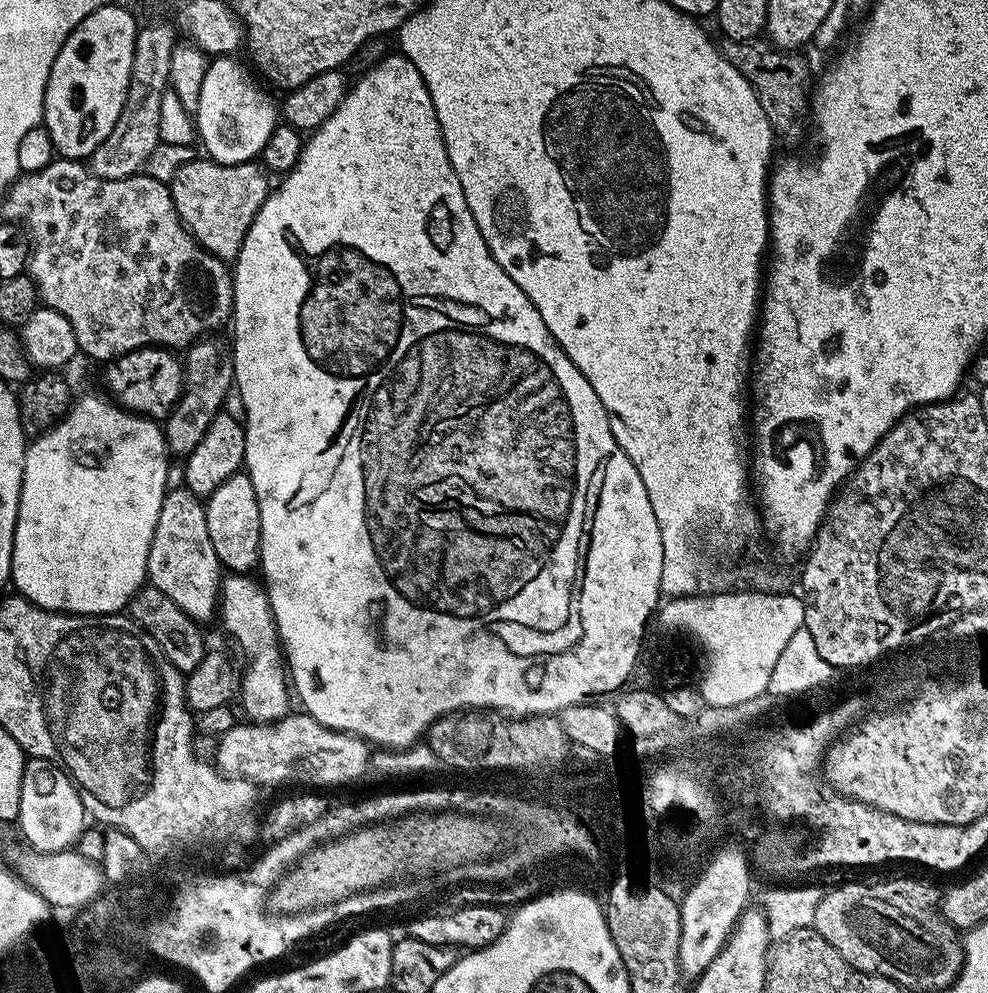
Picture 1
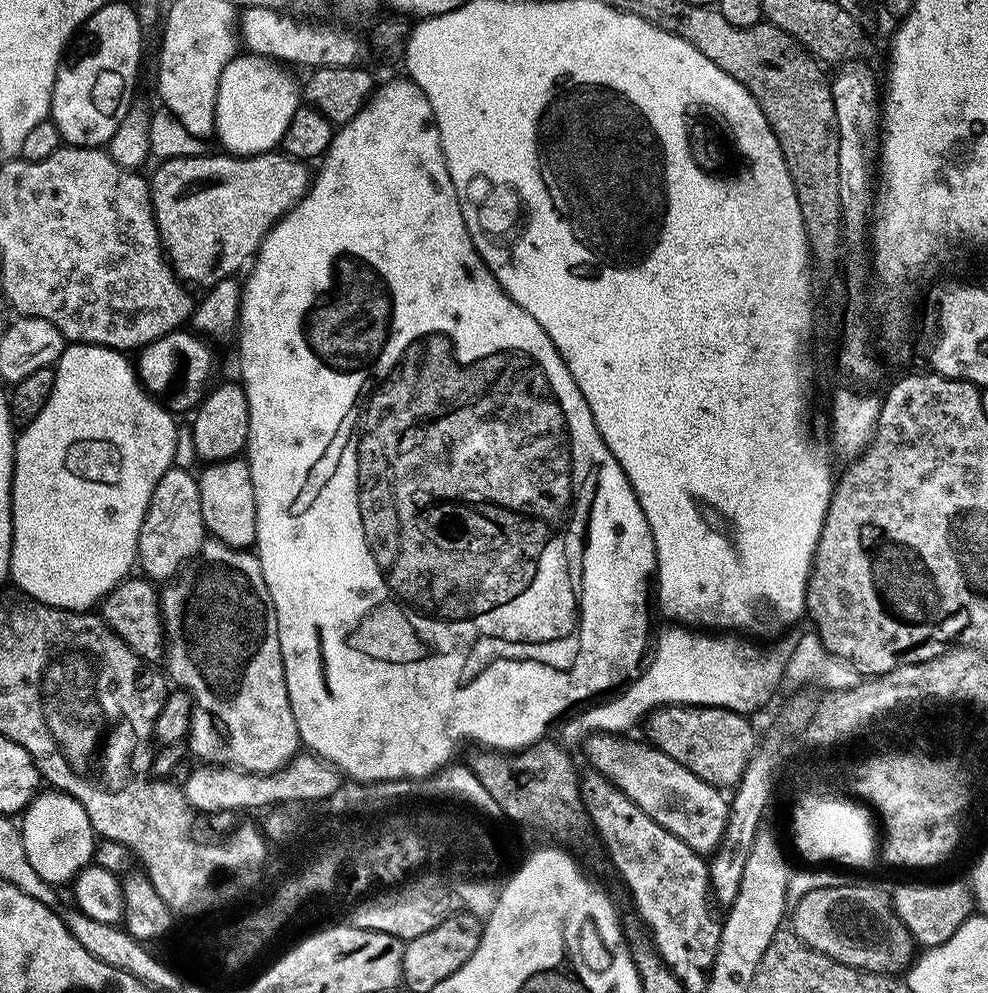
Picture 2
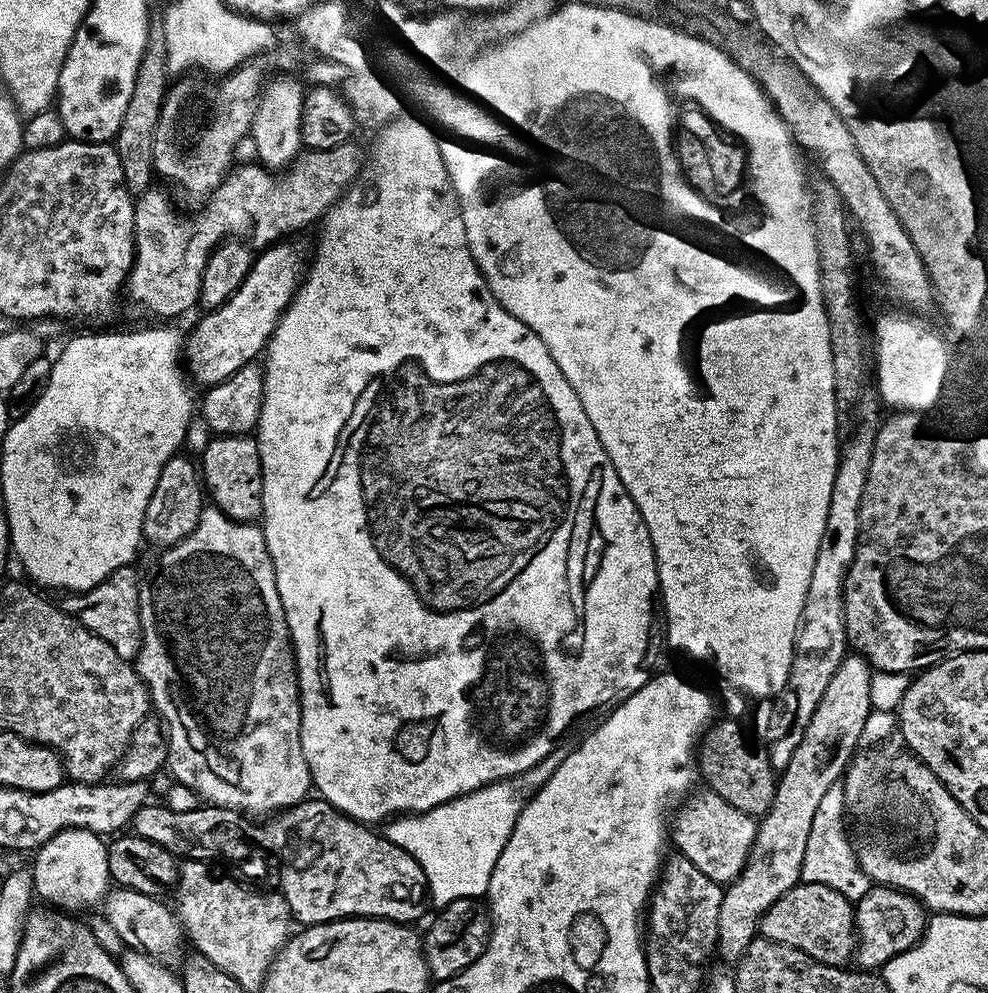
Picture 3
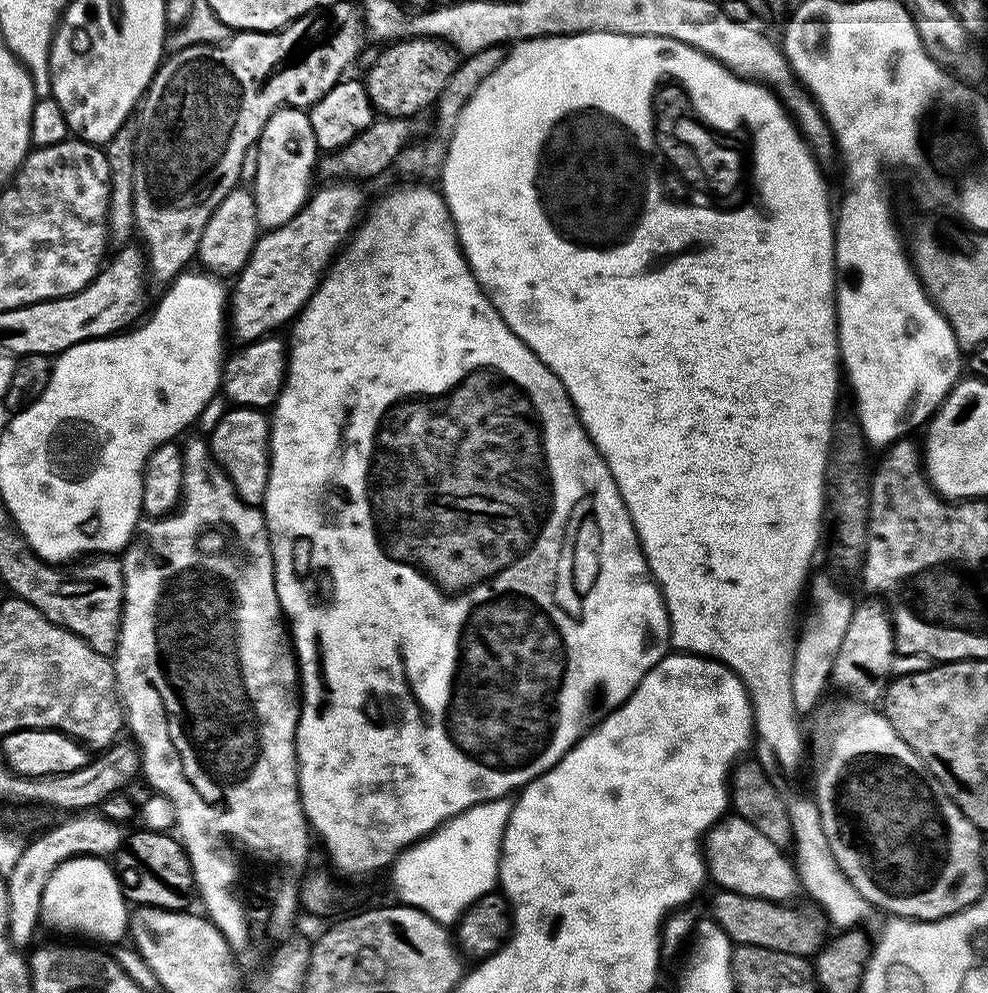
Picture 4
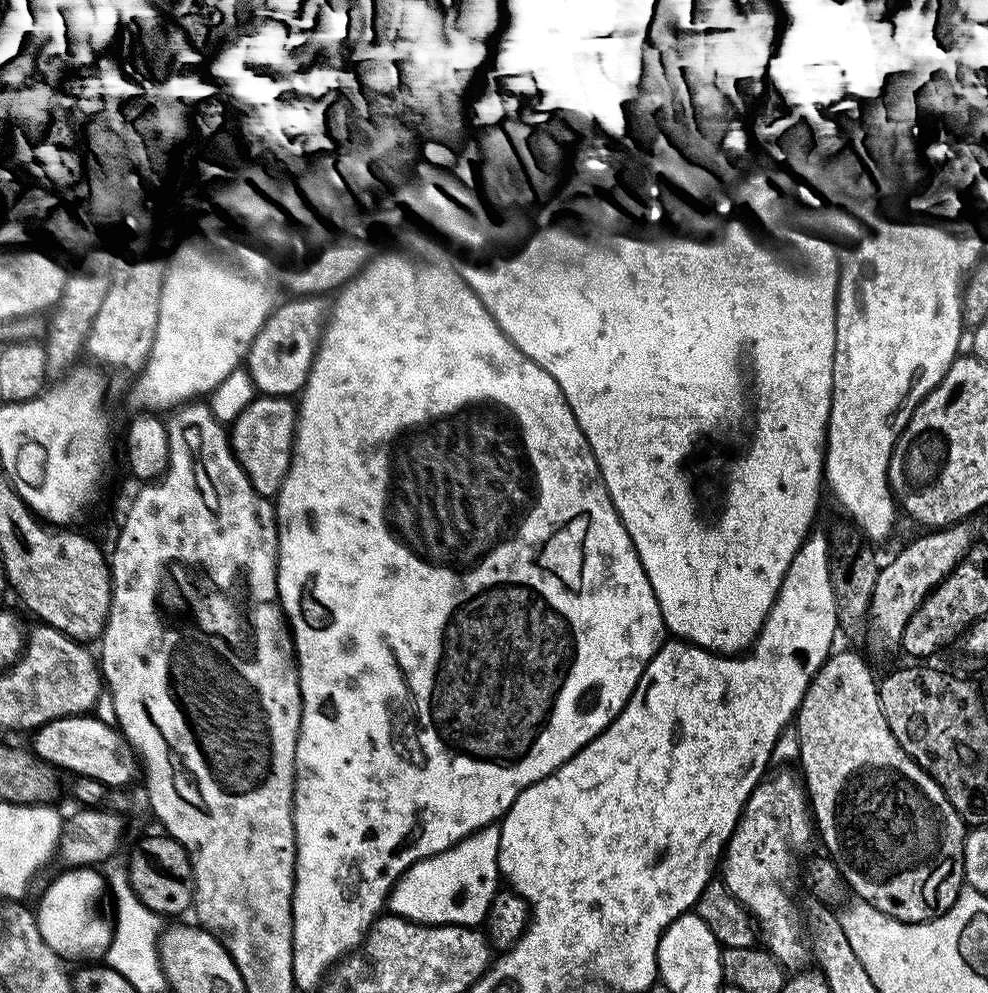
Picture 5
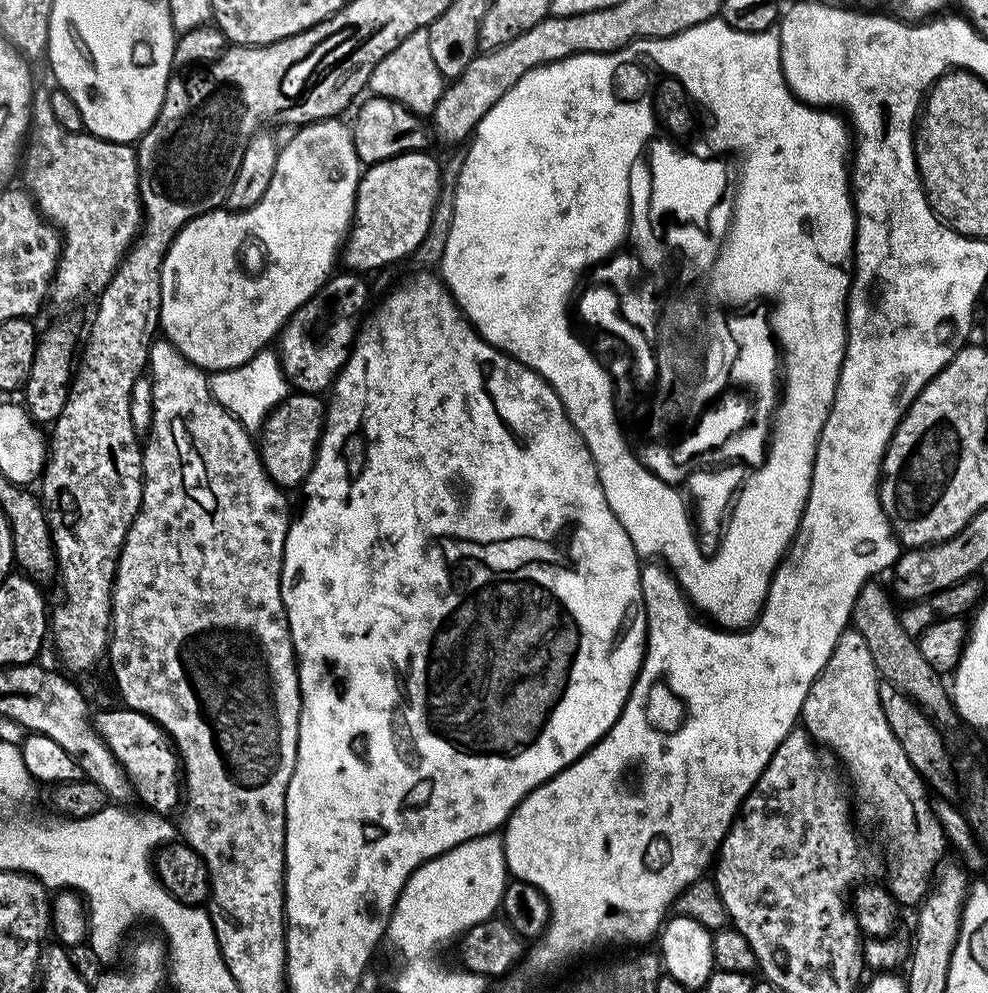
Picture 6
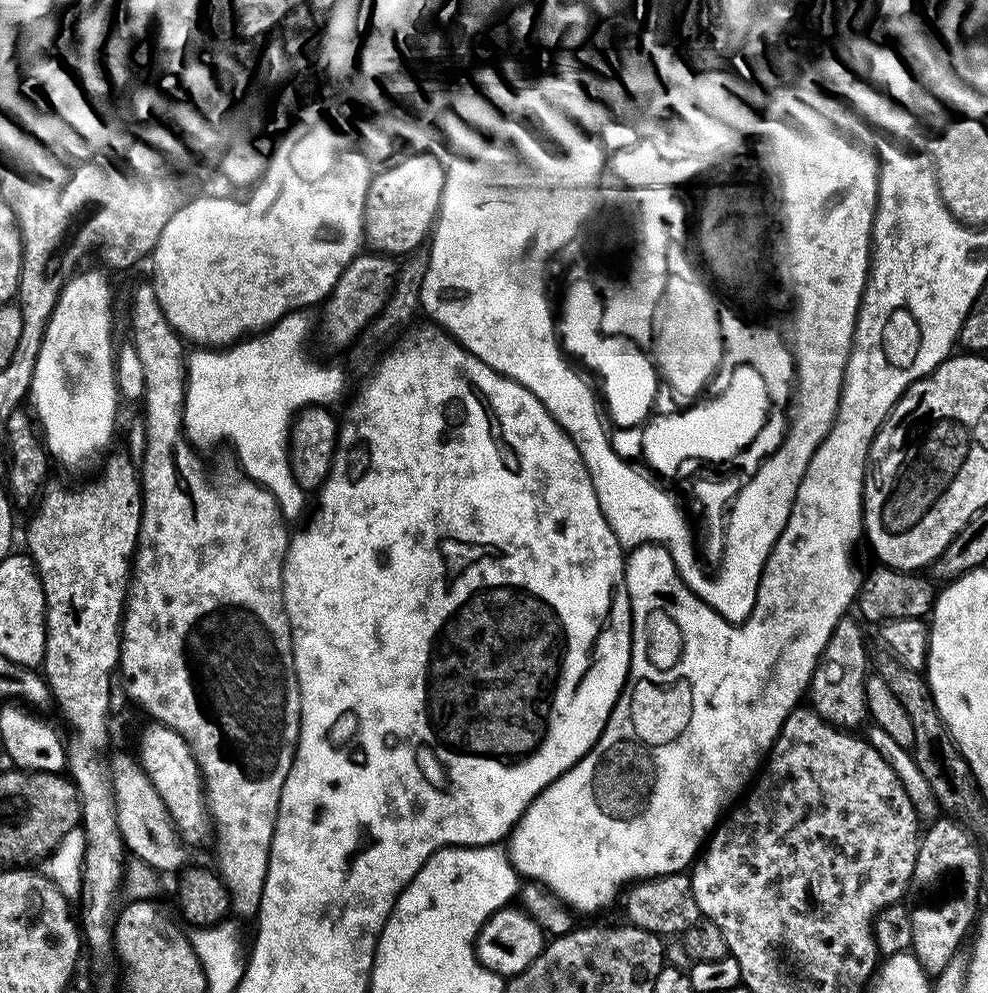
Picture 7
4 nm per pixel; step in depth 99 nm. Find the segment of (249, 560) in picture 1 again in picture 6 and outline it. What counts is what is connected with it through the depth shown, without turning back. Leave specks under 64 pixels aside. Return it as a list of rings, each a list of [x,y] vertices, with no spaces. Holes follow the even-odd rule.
[[[293,391],[265,417],[258,429],[258,453],[269,479],[281,490],[299,489],[312,467],[312,458],[324,426],[325,405],[319,395]]]

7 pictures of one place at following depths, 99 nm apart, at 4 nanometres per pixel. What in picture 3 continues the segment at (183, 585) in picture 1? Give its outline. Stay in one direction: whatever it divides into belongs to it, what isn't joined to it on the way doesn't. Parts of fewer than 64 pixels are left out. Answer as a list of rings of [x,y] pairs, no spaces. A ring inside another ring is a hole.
[[[182,454],[167,460],[143,516],[143,539],[157,548],[172,547],[193,532],[204,509],[204,492],[195,463]]]

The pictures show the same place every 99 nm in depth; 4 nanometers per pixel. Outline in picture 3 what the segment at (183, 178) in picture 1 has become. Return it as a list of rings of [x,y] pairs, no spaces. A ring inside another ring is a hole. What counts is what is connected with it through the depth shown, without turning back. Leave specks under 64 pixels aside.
[[[356,142],[339,144],[330,150],[301,151],[296,159],[287,165],[285,176],[271,176],[264,168],[256,164],[244,164],[233,167],[225,176],[206,203],[199,209],[200,216],[187,220],[184,216],[176,216],[172,209],[172,200],[157,186],[150,186],[145,192],[135,197],[136,213],[134,214],[134,234],[136,255],[132,258],[132,269],[128,272],[126,292],[132,295],[136,304],[141,304],[148,312],[156,316],[180,316],[193,307],[197,307],[202,286],[202,270],[208,261],[208,254],[217,244],[229,239],[239,238],[247,242],[253,249],[263,250],[277,242],[283,241],[291,232],[299,230],[303,224],[319,221],[324,213],[332,207],[341,194],[352,185],[356,175],[366,159],[366,152]]]

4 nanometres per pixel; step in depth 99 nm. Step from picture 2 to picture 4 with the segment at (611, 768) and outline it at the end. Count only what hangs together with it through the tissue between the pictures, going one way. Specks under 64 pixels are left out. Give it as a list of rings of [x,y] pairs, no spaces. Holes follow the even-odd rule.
[[[727,815],[713,825],[704,839],[704,856],[709,879],[711,881],[713,879],[718,884],[716,886],[723,891],[740,893],[743,896],[762,897],[776,903],[793,901],[794,897],[801,893],[800,878],[796,872],[795,863],[785,854],[785,851],[772,844],[764,834],[756,830],[750,821],[738,815]]]

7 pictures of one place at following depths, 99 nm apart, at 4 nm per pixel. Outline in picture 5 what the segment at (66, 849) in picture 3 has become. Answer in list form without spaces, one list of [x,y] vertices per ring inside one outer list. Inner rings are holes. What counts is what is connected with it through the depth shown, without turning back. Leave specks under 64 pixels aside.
[[[69,867],[61,876],[56,876],[48,884],[48,889],[44,892],[44,897],[40,900],[40,905],[34,908],[36,925],[50,950],[60,956],[61,961],[73,962],[72,960],[84,960],[80,962],[96,962],[99,958],[107,957],[108,948],[112,945],[112,934],[114,931],[113,921],[104,913],[104,908],[100,903],[106,896],[106,880],[103,875],[96,873],[95,867]]]

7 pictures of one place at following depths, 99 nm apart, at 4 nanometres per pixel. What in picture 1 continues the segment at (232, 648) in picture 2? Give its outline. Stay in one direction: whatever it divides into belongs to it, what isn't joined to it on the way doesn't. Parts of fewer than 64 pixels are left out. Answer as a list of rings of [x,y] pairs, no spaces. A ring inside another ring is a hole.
[[[228,574],[223,577],[222,583],[220,585],[220,594],[219,594],[219,605],[218,605],[218,620],[221,620],[224,623],[224,628],[229,632],[230,635],[233,636],[234,639],[237,640],[238,643],[241,644],[242,647],[248,651],[248,669],[243,669],[242,679],[240,681],[240,690],[238,693],[238,701],[240,700],[240,704],[244,707],[244,712],[249,721],[255,722],[257,724],[270,724],[275,721],[278,721],[283,718],[283,716],[289,715],[290,708],[288,708],[288,696],[290,700],[290,684],[286,679],[286,664],[282,659],[282,645],[280,642],[280,637],[276,630],[276,619],[272,617],[272,607],[270,606],[270,602],[268,601],[267,591],[259,583],[256,584],[252,581],[253,577],[248,574]]]

